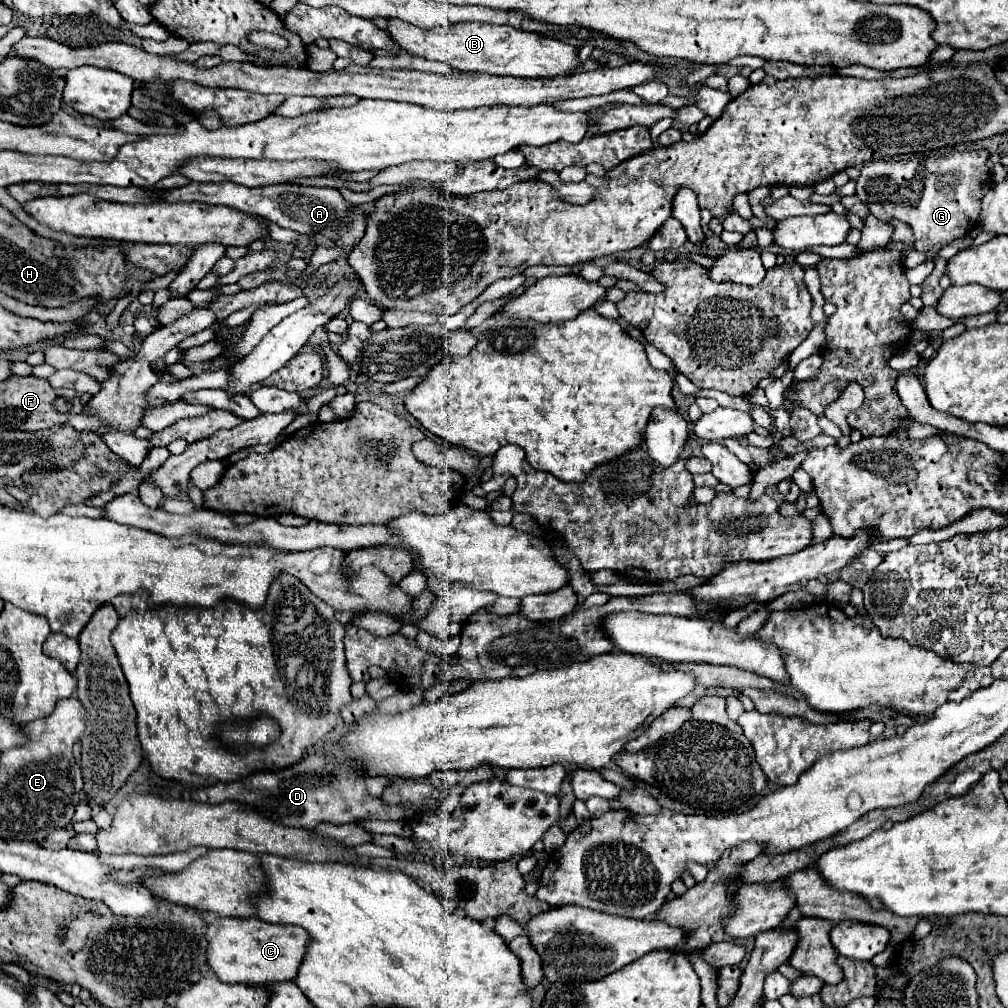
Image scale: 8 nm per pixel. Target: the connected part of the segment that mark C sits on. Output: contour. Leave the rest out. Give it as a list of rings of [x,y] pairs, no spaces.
[[[226,917],[208,927],[208,963],[224,983],[270,985],[292,981],[304,959],[310,935],[296,925],[272,925],[262,919]]]

